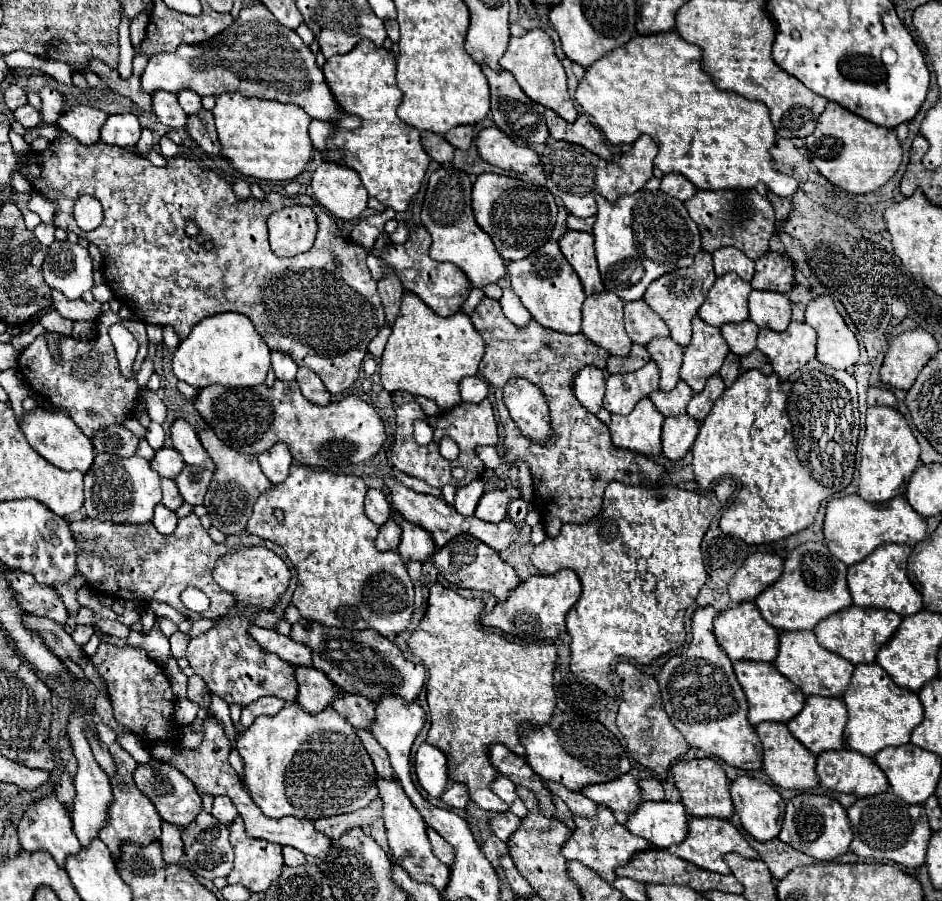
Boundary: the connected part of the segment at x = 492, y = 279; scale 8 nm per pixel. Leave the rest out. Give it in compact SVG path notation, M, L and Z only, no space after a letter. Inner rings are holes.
M444 165L438 171L430 173L428 189L422 205L422 225L432 237L430 257L436 261L450 261L460 267L474 287L484 287L488 283L496 283L506 275L506 265L498 255L492 239L478 227L472 205L470 205L472 181L466 171L460 171L452 165Z

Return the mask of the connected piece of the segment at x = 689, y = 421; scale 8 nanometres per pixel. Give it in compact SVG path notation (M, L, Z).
M686 413L666 417L662 425L662 453L672 461L682 459L696 441L698 429L700 429L698 421Z

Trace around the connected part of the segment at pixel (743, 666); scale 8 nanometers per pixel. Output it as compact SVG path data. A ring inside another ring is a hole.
M736 661L734 673L736 673L746 697L748 697L748 721L752 725L758 725L762 721L786 723L802 711L806 695L794 683L790 683L790 679L786 679L782 673L778 673L778 669L772 663Z

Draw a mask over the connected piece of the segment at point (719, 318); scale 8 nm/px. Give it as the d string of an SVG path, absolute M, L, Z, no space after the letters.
M726 273L716 279L706 301L702 303L698 317L708 325L742 323L748 319L748 295L752 287L734 273Z

